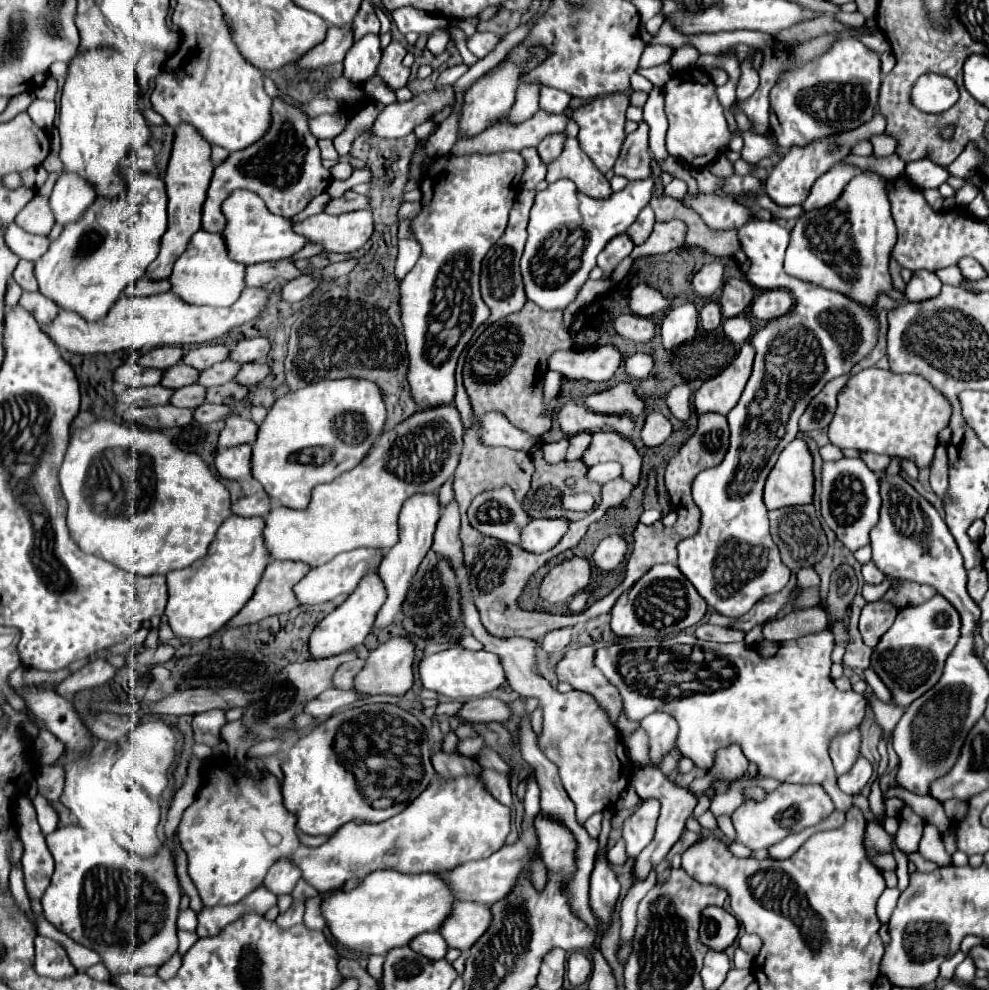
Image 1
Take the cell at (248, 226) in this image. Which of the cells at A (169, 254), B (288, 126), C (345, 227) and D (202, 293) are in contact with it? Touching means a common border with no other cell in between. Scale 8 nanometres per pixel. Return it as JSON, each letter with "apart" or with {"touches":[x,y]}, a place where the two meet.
{"A":"apart","B":{"touches":[257,196]},"C":{"touches":[300,233]},"D":{"touches":[228,251]}}

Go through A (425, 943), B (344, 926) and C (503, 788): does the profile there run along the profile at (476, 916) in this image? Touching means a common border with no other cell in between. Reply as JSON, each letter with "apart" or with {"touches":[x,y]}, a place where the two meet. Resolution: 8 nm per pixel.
{"A":{"touches":[445,938]},"B":{"touches":[449,917]},"C":"apart"}

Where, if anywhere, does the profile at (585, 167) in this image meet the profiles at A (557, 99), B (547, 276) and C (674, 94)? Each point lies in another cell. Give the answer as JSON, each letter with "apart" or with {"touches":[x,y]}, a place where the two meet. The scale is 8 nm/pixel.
{"A":"apart","B":{"touches":[581,191]},"C":"apart"}

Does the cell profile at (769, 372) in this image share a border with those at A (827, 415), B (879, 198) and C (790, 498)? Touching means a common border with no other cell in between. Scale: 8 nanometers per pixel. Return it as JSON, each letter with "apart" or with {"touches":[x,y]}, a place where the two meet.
{"A":{"touches":[814,396]},"B":{"touches":[819,283]},"C":{"touches":[770,472]}}

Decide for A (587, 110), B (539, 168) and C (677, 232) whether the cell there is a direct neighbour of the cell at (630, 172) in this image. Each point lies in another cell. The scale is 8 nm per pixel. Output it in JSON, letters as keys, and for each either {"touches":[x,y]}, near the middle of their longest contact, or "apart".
{"A":{"touches":[619,151]},"B":"apart","C":"apart"}

